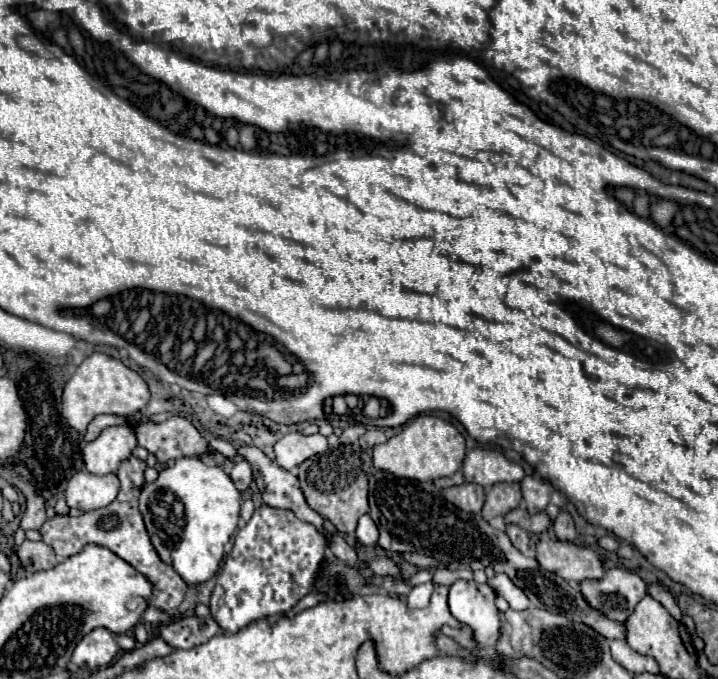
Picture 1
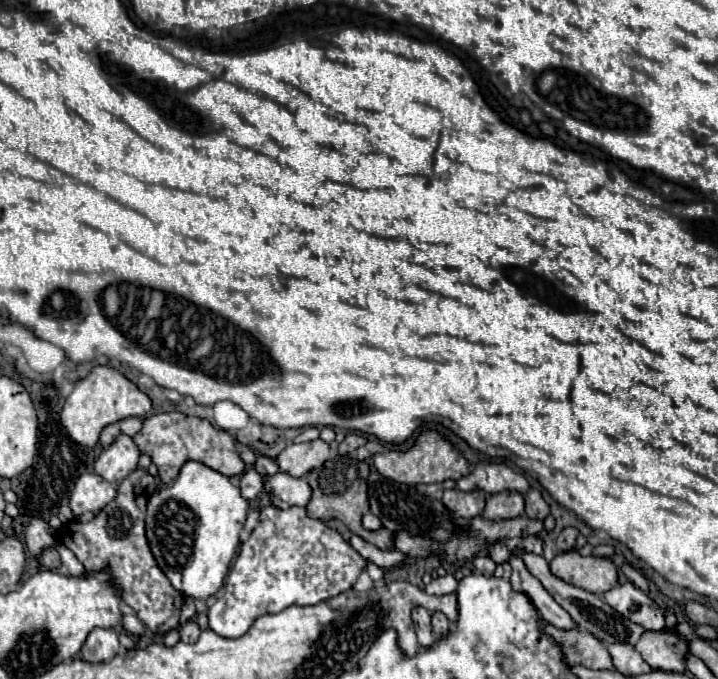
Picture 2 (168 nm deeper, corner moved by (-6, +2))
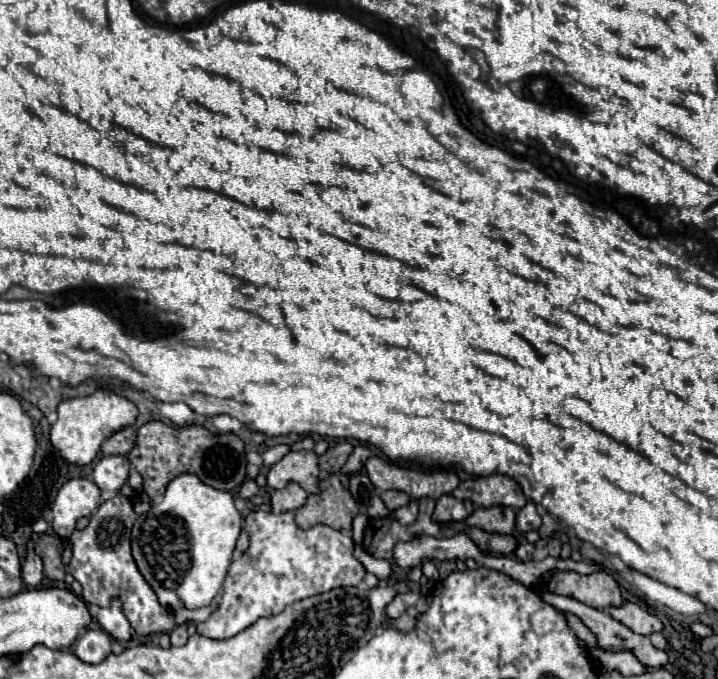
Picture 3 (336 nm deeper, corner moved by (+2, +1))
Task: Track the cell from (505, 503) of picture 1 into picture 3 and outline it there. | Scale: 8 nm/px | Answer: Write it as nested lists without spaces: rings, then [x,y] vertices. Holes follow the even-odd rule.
[[[490,507],[490,509],[476,509],[466,517],[466,525],[480,527],[486,533],[500,533],[510,535],[516,527],[516,511],[510,507]]]

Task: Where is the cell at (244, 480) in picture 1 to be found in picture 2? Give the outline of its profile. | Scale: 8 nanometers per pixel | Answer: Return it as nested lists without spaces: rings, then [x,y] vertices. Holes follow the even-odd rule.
[[[248,466],[240,476],[240,490],[246,500],[252,500],[262,490],[262,484],[264,484],[264,478],[252,466]]]

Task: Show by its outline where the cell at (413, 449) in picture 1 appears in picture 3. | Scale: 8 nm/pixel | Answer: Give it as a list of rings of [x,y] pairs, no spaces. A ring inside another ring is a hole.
[[[370,457],[366,461],[366,471],[376,489],[404,491],[410,499],[422,499],[422,497],[438,499],[440,495],[452,493],[460,483],[454,473],[448,475],[448,473],[412,471],[380,457]]]

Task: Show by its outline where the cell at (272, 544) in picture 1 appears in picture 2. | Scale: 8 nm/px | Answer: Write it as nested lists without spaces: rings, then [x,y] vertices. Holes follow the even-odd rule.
[[[266,506],[260,512],[258,526],[252,530],[250,538],[240,546],[240,556],[226,578],[224,594],[208,610],[210,628],[224,638],[240,638],[248,632],[248,628],[258,616],[276,614],[288,606],[320,604],[332,596],[350,590],[364,568],[366,560],[362,562],[362,556],[348,542],[344,542],[338,532],[328,528],[324,522],[310,518],[304,508],[294,506],[288,510],[280,510],[276,506]]]

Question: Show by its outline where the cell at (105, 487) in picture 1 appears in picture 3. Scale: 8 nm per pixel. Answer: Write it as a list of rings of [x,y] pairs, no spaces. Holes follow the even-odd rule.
[[[70,479],[62,485],[56,495],[52,507],[52,527],[54,531],[66,539],[72,535],[76,521],[82,517],[90,517],[94,509],[102,503],[100,489],[90,479]]]

